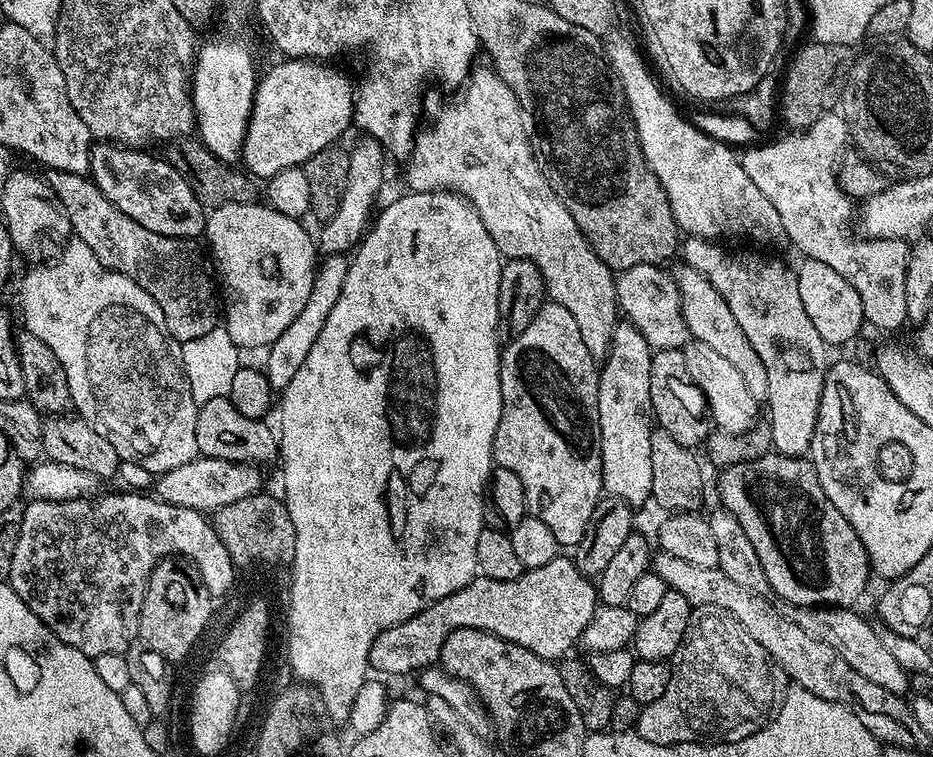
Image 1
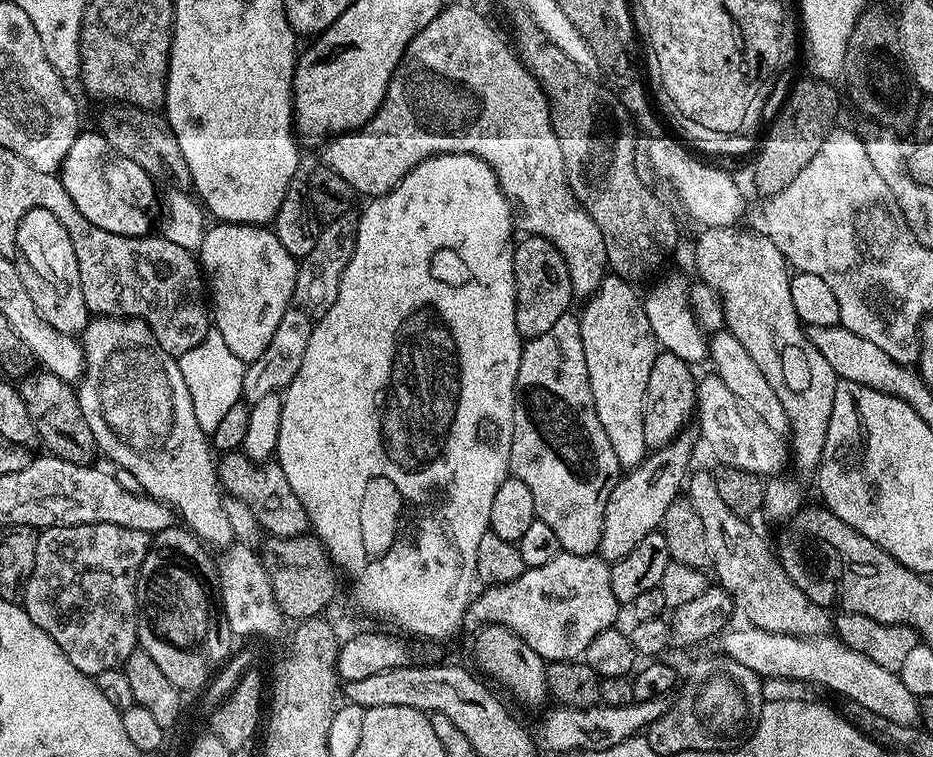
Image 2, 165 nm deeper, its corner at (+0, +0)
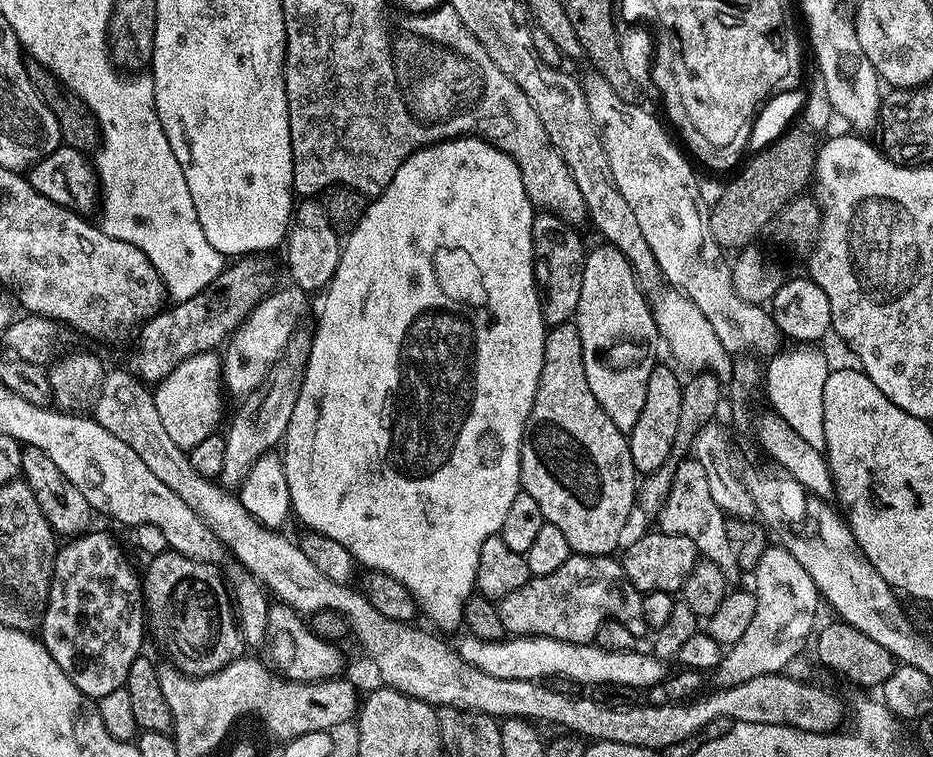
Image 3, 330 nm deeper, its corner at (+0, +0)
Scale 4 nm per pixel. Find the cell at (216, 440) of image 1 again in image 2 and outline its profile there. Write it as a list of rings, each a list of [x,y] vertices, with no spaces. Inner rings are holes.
[[[240,450],[229,452],[219,461],[218,479],[231,499],[241,500],[250,506],[254,518],[269,537],[295,538],[309,531],[306,510],[302,502],[298,502],[298,494],[294,494],[290,482],[286,482],[286,474],[282,474],[279,463],[257,462]]]

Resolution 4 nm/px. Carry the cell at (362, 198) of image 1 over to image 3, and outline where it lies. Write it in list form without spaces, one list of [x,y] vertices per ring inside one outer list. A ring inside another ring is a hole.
[[[297,330],[292,335],[292,343],[289,344],[288,349],[280,355],[276,365],[269,368],[262,391],[255,399],[248,402],[253,402],[253,404],[246,405],[233,418],[228,432],[223,433],[226,442],[226,459],[222,462],[222,470],[218,477],[219,483],[223,487],[229,490],[239,489],[241,482],[244,481],[250,470],[250,466],[254,466],[256,459],[264,452],[275,449],[283,441],[286,426],[290,426],[290,414],[294,414],[294,402],[298,402],[298,394],[304,381],[304,368],[308,364],[311,345],[312,332]]]

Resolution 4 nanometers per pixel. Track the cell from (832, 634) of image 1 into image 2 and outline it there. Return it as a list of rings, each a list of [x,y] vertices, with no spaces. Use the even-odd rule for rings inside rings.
[[[693,471],[686,481],[686,499],[692,503],[698,518],[702,518],[702,530],[706,534],[706,542],[710,542],[710,554],[712,555],[712,568],[718,579],[719,587],[728,593],[732,599],[733,605],[737,609],[752,608],[752,612],[757,616],[757,621],[762,622],[763,628],[767,632],[780,632],[783,636],[823,636],[831,633],[834,628],[834,620],[830,615],[829,609],[820,607],[798,586],[788,583],[787,576],[784,575],[783,569],[777,563],[774,563],[774,552],[768,549],[763,538],[751,528],[747,519],[738,517],[726,502],[718,495],[718,482],[715,475],[709,472]]]

